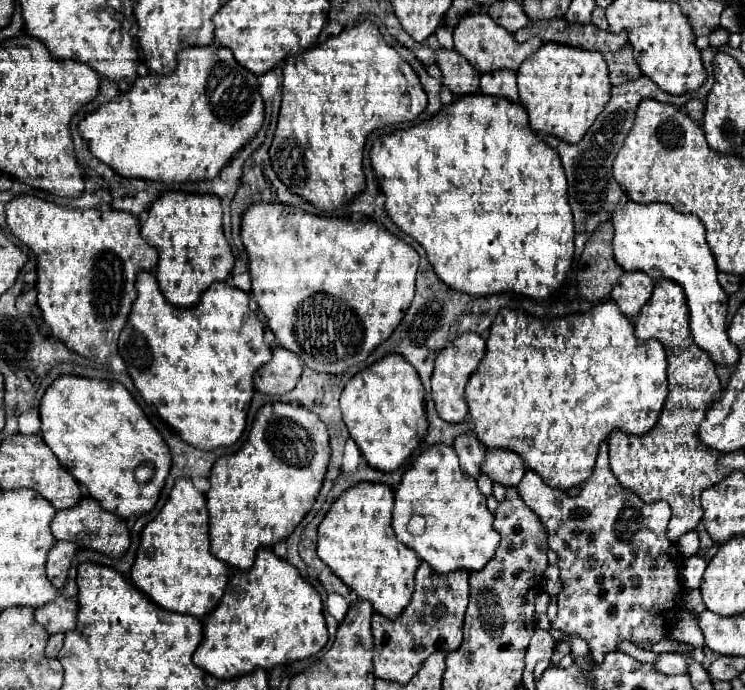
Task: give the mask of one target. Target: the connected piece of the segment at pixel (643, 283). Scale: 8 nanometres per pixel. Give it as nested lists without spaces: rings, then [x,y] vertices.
[[[624,272],[616,288],[612,290],[612,300],[618,304],[620,312],[634,318],[642,306],[650,300],[654,290],[654,280],[642,272]]]

